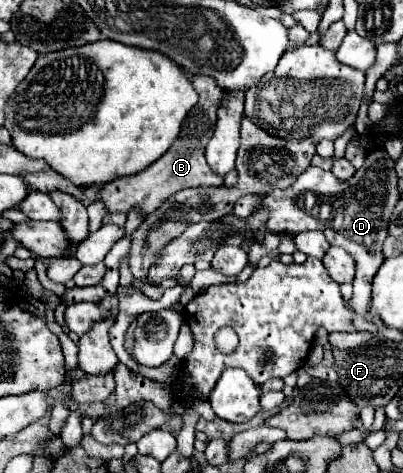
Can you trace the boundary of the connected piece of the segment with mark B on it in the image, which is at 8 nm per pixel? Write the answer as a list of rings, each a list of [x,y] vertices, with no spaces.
[[[193,76],[193,86],[195,86],[195,92],[199,94],[199,102],[183,120],[179,138],[171,144],[171,148],[143,172],[125,176],[125,178],[117,178],[113,182],[107,182],[101,188],[97,200],[103,202],[103,206],[109,214],[113,214],[113,212],[127,214],[133,208],[133,210],[141,212],[143,216],[149,216],[157,208],[161,208],[161,204],[169,196],[173,196],[179,190],[195,188],[195,186],[223,186],[223,178],[219,178],[205,162],[205,144],[211,138],[213,124],[217,120],[217,108],[221,104],[225,90],[221,90],[217,86],[217,82],[209,76]]]

